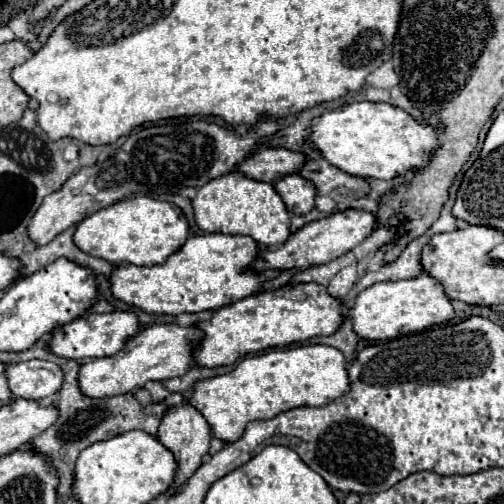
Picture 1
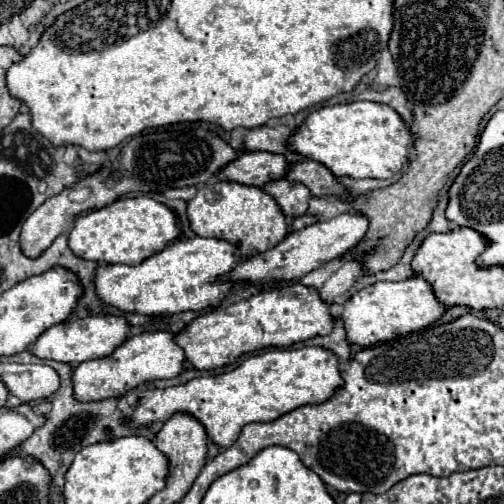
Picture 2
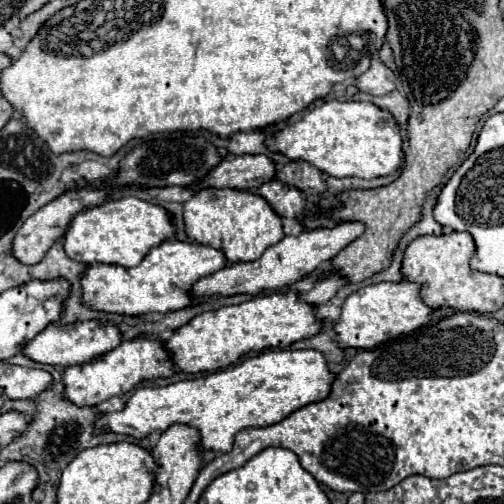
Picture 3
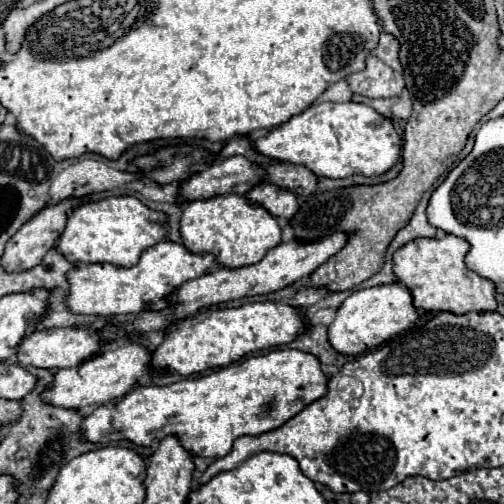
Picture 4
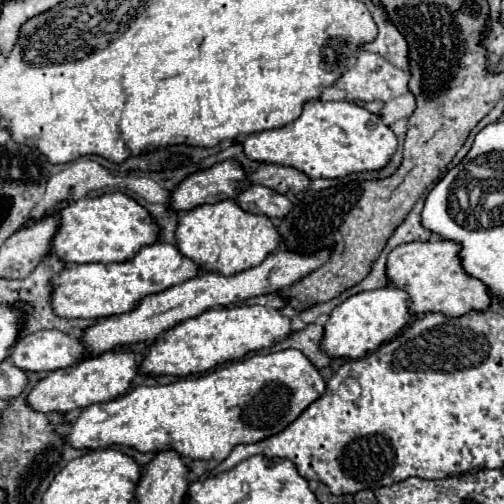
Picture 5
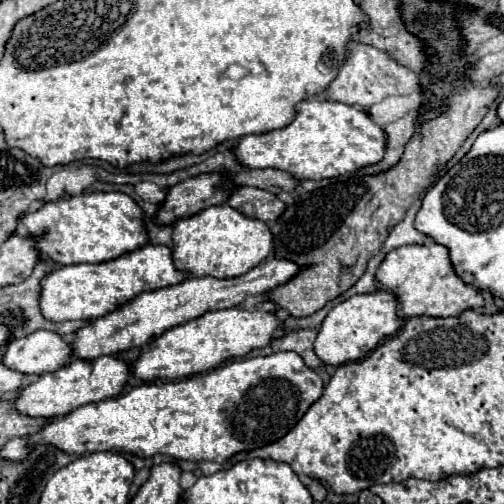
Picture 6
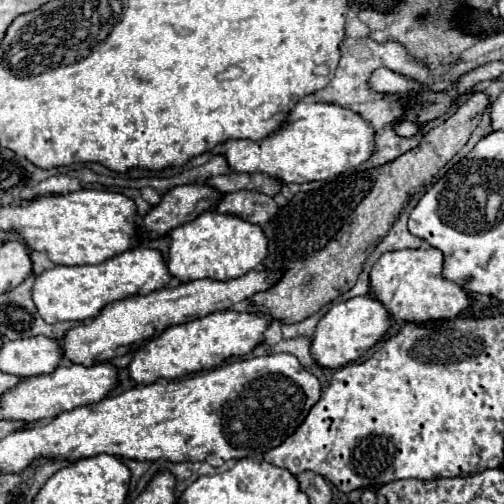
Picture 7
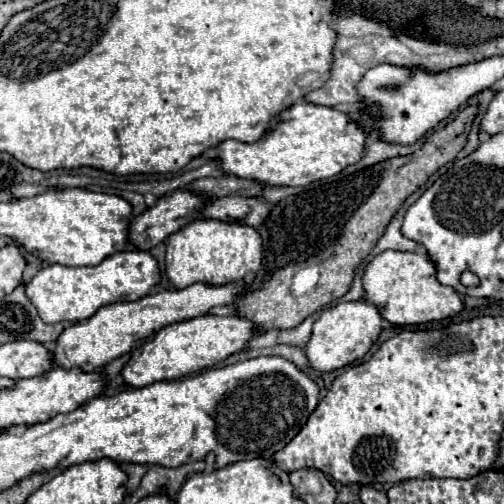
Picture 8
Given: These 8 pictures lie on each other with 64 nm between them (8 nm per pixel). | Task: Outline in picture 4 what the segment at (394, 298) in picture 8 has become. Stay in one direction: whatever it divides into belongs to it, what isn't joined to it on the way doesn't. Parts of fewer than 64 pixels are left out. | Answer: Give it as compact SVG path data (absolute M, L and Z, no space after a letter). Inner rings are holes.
M446 234L444 238L416 238L394 254L394 274L398 282L412 292L416 308L426 312L446 310L454 314L466 314L470 310L494 312L498 308L494 282L466 268L464 256L468 250L468 240Z

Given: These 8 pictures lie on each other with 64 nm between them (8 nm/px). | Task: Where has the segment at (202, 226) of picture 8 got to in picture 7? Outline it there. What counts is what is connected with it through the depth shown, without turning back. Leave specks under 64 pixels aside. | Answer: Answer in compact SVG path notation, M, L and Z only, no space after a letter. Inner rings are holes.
M208 210L198 218L176 226L170 232L170 238L168 268L180 282L198 278L230 280L244 276L246 272L258 268L268 252L268 238L258 224L250 224L240 216L220 214L214 210Z

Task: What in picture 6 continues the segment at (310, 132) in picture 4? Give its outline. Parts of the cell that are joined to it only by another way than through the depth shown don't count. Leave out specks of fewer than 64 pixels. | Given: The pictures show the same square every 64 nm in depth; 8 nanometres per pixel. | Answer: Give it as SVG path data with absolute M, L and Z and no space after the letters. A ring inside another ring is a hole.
M304 100L296 110L294 122L286 128L244 136L232 148L240 164L248 168L278 168L292 172L298 180L322 180L356 172L384 158L388 136L364 110L330 100Z

